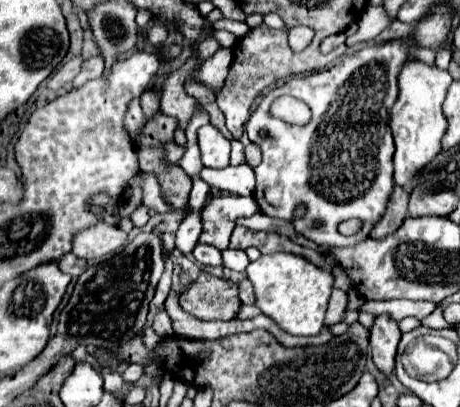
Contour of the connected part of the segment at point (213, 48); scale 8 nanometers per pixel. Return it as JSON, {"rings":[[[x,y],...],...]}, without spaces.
{"rings":[[[201,40],[199,44],[197,44],[197,66],[193,68],[193,70],[197,70],[199,66],[201,66],[201,60],[207,60],[209,56],[213,56],[213,52],[217,52],[221,46],[219,46],[219,42],[217,40]]]}

